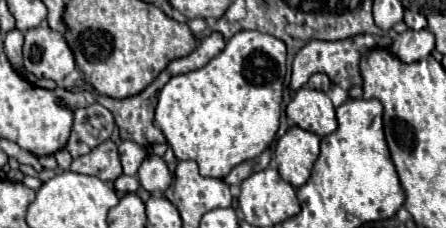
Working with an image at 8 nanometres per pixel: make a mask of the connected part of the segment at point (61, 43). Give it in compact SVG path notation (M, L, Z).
M31 28L25 32L23 44L25 70L37 78L63 80L75 70L75 58L61 32L51 28Z

